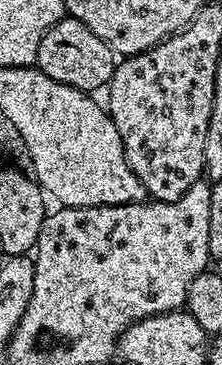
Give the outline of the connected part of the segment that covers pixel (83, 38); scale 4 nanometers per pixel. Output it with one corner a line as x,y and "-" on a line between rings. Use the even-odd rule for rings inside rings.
64,17
56,25
52,25
48,33
44,33
36,66
45,75
52,77
52,81
94,93
97,92
97,87
105,88
109,84
116,66
116,56
108,44
100,41
100,37
96,37
96,33
92,33
92,29
84,25
84,21

